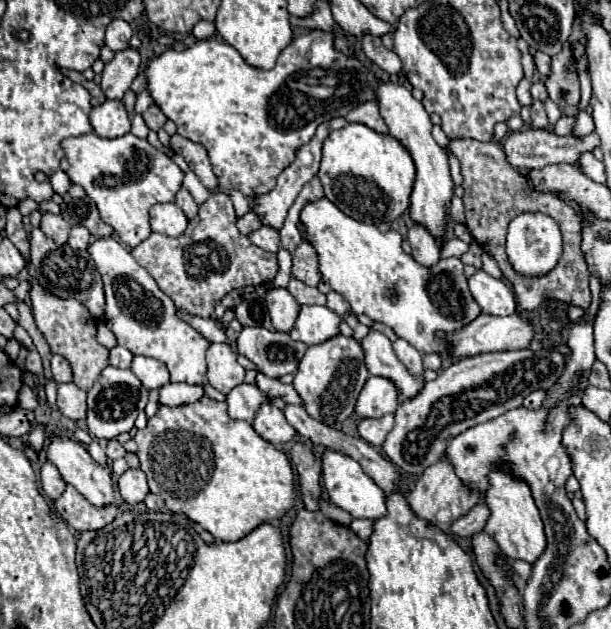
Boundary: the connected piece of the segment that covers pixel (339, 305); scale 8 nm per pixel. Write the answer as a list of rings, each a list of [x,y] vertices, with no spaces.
[[[334,290],[328,294],[326,306],[328,306],[334,314],[338,314],[338,316],[344,316],[344,314],[350,312],[350,304],[344,300],[342,294],[338,294],[338,292],[334,292]]]

